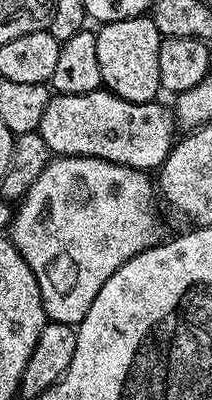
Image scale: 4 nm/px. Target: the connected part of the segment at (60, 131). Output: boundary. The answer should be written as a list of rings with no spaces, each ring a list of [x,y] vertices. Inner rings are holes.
[[[104,87],[87,95],[58,93],[50,96],[39,132],[53,155],[98,157],[123,167],[157,171],[175,144],[172,108],[157,104],[156,100],[131,103]]]

